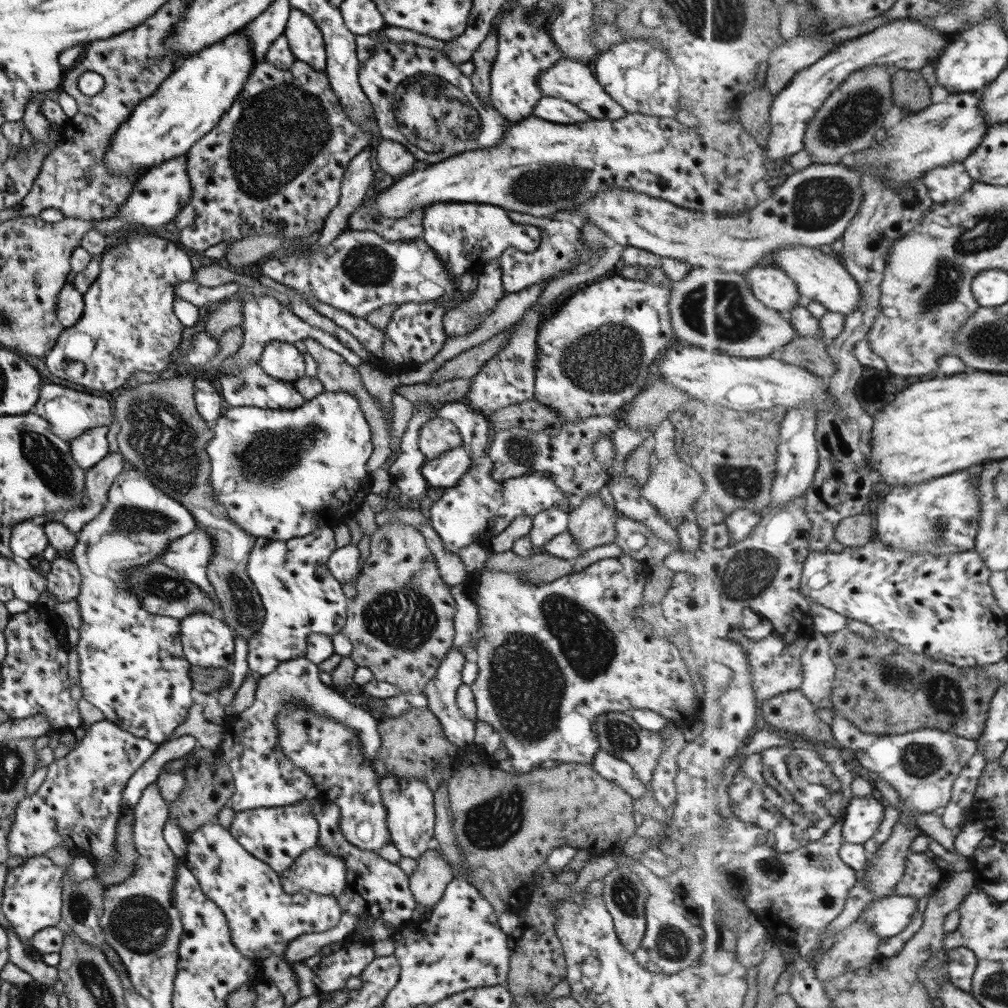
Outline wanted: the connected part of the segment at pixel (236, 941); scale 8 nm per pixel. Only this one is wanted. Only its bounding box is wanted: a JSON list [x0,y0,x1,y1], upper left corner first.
[182,822,342,988]

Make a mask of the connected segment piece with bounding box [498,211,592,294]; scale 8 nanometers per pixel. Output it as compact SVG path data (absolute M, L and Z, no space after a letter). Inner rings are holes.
M508 211L506 215L513 224L531 225L537 228L540 232L540 243L535 250L527 253L508 246L498 256L501 269L500 281L505 294L519 293L537 283L543 283L546 286L551 279L570 273L573 269L578 272L581 268L589 267L592 250L582 244L579 231L573 224L553 217L537 218L515 211Z

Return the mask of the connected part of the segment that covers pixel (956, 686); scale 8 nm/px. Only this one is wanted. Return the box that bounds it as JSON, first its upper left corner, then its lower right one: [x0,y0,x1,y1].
[828,628,1003,741]

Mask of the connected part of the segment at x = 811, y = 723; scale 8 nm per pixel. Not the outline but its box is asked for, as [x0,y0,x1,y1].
[761,690,837,745]

